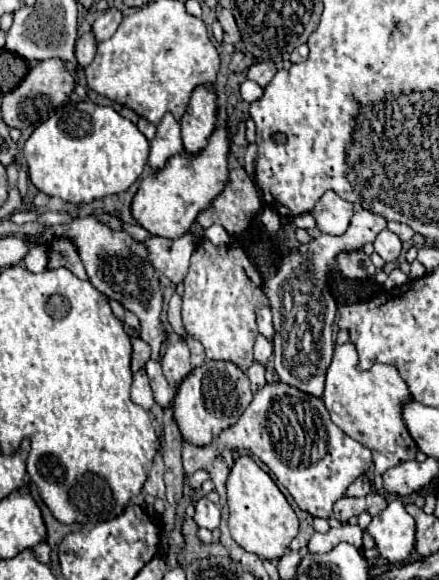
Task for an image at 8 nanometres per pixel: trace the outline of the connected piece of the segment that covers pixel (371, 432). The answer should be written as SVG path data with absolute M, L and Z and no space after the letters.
M352 342L334 346L334 358L328 366L322 400L326 404L326 410L330 412L332 422L372 452L375 468L373 484L378 492L383 489L380 474L384 474L384 470L392 466L398 466L400 462L412 460L418 452L416 442L410 438L404 420L400 418L400 406L408 400L408 396L408 386L394 366L374 364L370 370L360 370L358 352Z

